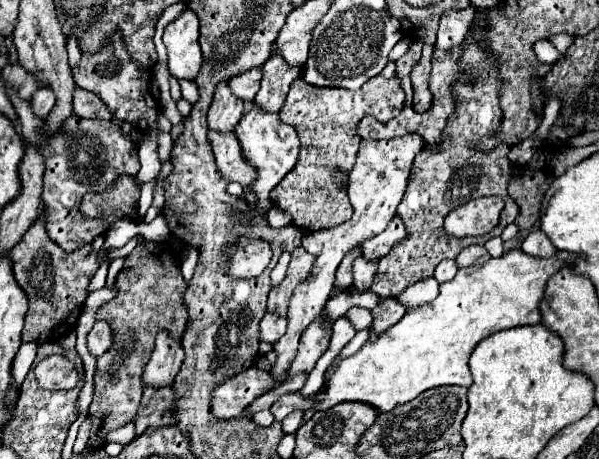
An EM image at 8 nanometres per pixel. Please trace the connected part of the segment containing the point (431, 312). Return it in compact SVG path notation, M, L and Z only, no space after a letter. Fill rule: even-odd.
M512 248L498 258L490 258L486 264L460 268L454 280L440 284L436 300L406 312L404 318L376 342L366 342L354 356L340 360L324 390L314 394L312 400L298 396L298 392L284 394L272 404L270 412L276 420L284 420L284 416L296 408L328 410L348 400L366 402L380 412L388 412L396 404L410 402L420 392L434 386L470 386L472 374L468 370L468 358L472 350L484 338L500 330L542 324L540 304L544 300L546 282L564 266L574 266L576 258L576 254L564 250L556 250L550 258L534 258L520 248Z

